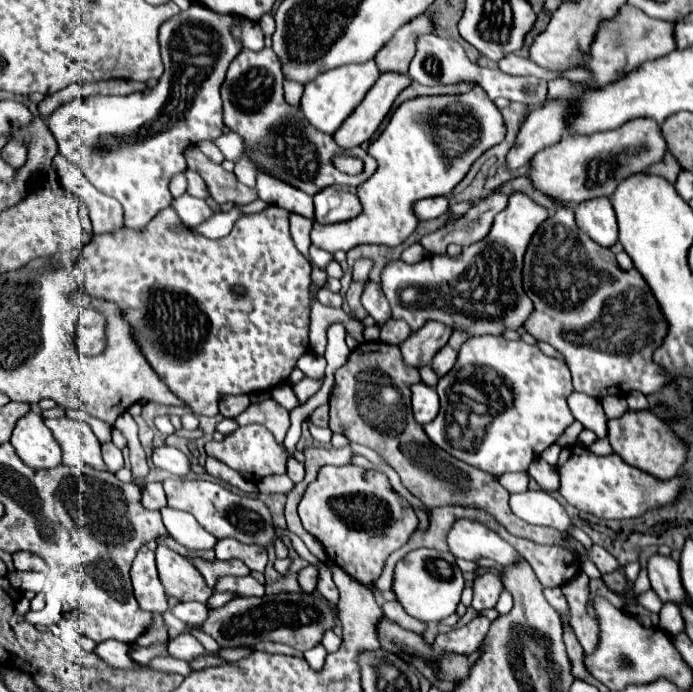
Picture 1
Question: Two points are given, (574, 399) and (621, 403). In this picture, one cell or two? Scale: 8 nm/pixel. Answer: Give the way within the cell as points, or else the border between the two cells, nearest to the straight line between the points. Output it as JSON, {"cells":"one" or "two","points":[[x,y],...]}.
{"cells":"two","points":[[601,401],[601,406],[603,407],[603,410],[605,411],[605,416],[608,419]]}

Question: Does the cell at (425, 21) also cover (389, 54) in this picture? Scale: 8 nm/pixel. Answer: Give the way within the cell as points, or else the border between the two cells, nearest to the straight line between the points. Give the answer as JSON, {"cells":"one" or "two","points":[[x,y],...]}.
{"cells":"one","points":[[403,38]]}

